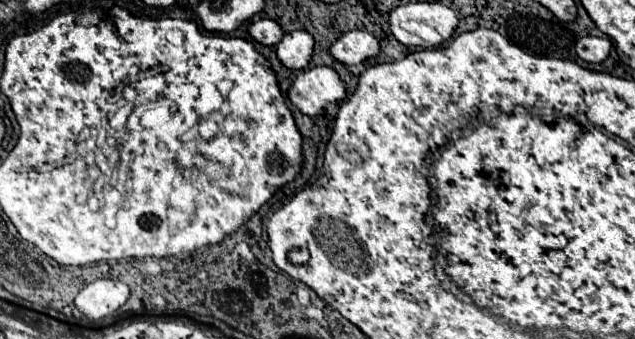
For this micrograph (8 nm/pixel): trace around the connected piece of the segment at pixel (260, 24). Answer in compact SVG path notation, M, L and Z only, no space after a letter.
M259 19L249 25L249 35L261 45L277 45L283 37L283 29L271 19Z

